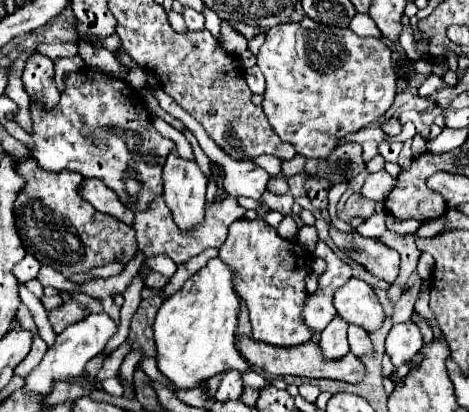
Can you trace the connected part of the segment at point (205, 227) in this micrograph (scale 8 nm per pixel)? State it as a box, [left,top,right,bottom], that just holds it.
[133,197,245,265]

